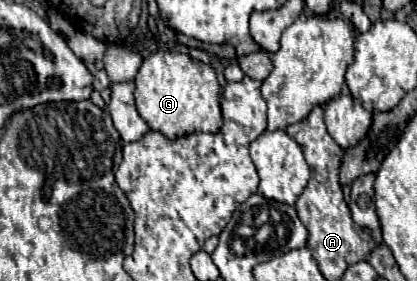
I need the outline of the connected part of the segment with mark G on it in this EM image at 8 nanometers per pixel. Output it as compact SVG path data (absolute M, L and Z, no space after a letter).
M158 48L144 58L136 74L136 108L152 130L162 132L168 138L176 138L190 132L218 132L222 126L220 114L220 84L212 66L192 58L186 52L174 52Z

